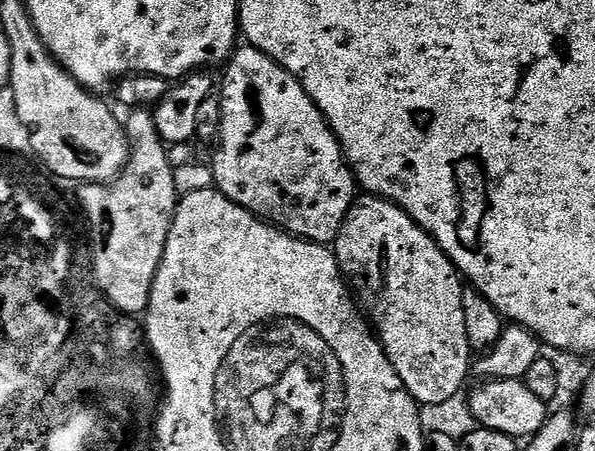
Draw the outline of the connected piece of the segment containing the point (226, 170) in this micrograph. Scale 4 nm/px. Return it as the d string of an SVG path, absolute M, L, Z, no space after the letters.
M251 47L237 48L227 62L224 71L224 86L221 89L219 86L218 89L218 97L220 93L220 150L217 151L216 158L211 158L210 161L212 174L216 180L215 188L228 196L234 204L241 205L261 221L269 222L277 229L291 233L293 237L301 237L303 241L314 241L317 245L331 246L340 233L346 215L357 200L358 186L356 176L352 174L348 160L345 159L342 147L338 143L334 131L329 127L324 113L316 106L314 99L310 99L310 95L306 95L302 83L298 83L298 79L294 79L294 75L290 75L290 71L286 71L286 67L282 67L274 59L270 59L270 55L266 55L262 51Z

